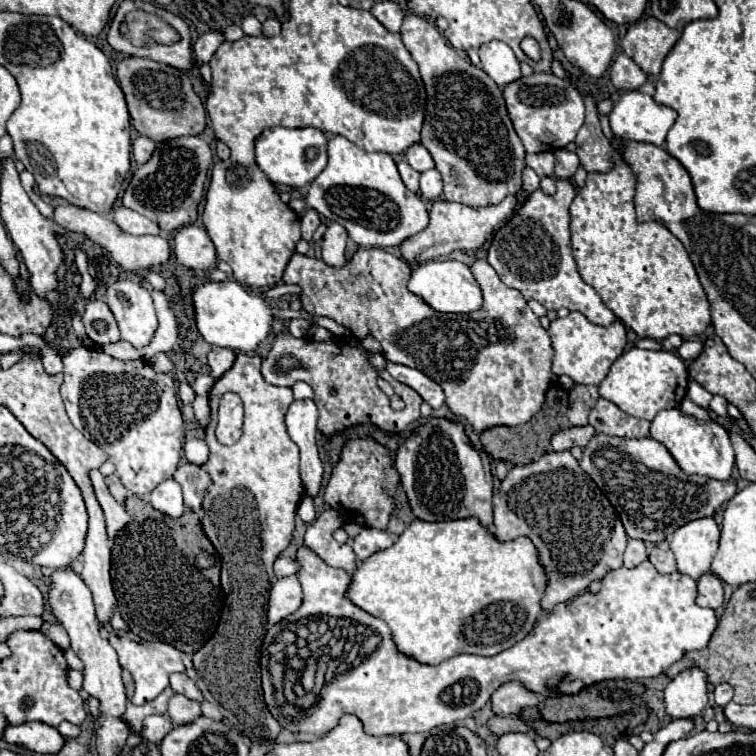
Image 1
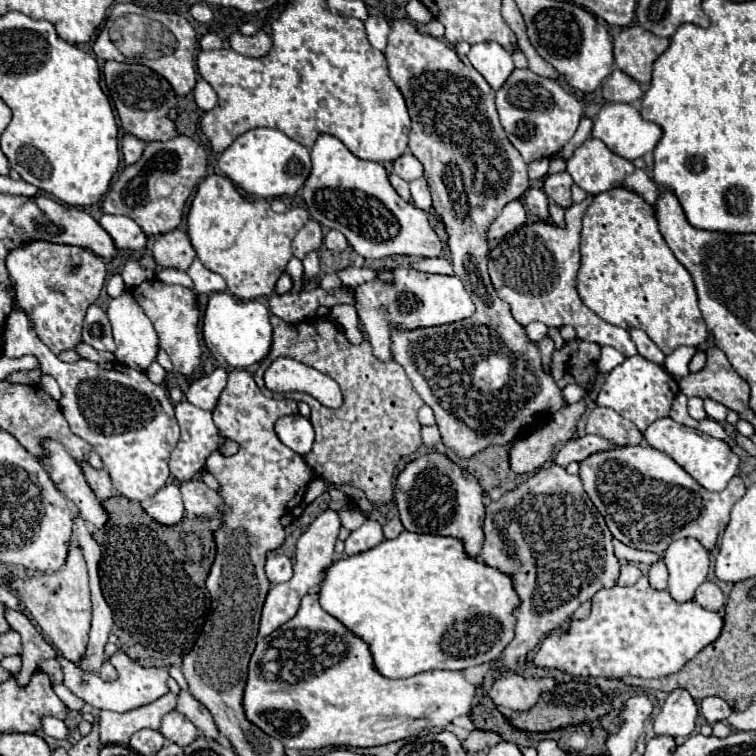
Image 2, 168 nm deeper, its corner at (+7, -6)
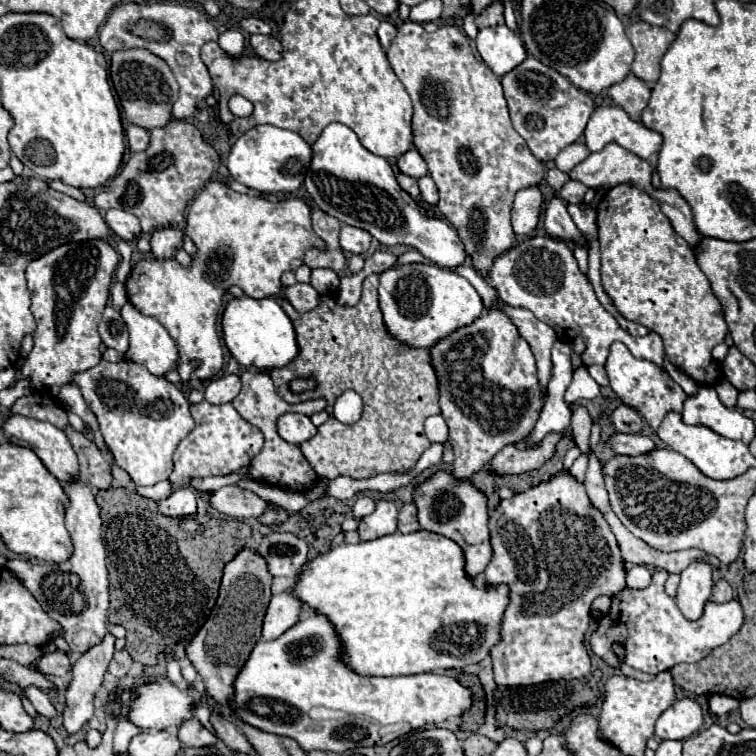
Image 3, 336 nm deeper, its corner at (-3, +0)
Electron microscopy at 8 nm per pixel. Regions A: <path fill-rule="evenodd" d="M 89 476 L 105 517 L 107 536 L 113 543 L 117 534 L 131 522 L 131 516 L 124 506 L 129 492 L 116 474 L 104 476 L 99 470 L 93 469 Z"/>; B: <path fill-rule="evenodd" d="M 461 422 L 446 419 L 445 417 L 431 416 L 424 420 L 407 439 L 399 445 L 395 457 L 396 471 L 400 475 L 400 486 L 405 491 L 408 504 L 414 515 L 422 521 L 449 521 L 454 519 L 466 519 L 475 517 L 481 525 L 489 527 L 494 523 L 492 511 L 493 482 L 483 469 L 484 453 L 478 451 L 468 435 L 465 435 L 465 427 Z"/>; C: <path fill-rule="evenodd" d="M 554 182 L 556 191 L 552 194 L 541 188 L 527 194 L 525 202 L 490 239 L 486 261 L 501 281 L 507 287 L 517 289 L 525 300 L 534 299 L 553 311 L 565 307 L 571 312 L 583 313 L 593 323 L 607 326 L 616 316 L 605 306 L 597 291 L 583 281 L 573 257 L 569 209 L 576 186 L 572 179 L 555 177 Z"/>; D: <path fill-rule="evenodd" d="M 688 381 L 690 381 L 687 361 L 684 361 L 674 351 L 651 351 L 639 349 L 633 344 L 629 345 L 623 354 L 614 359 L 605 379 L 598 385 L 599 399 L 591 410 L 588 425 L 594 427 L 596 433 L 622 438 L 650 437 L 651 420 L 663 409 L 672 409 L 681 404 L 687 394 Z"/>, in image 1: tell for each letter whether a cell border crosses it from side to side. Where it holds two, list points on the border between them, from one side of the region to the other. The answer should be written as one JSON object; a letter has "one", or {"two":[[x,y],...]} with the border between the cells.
{"A":{"two":[[104,476],[104,483],[109,493],[123,505]]},"B":"one","C":"one","D":{"two":[[600,397],[603,396],[611,400],[628,414],[646,418],[650,422]]}}

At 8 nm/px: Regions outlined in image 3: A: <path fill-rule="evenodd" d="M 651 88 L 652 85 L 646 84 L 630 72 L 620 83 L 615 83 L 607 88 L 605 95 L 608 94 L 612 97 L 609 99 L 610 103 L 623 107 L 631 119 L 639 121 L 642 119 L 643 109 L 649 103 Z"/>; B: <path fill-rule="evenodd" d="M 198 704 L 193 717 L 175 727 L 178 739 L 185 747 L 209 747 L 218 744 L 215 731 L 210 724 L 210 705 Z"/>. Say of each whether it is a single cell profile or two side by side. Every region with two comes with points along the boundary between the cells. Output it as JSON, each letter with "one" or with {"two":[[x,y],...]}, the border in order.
{"A":"one","B":{"two":[[193,716],[204,725],[214,733]]}}

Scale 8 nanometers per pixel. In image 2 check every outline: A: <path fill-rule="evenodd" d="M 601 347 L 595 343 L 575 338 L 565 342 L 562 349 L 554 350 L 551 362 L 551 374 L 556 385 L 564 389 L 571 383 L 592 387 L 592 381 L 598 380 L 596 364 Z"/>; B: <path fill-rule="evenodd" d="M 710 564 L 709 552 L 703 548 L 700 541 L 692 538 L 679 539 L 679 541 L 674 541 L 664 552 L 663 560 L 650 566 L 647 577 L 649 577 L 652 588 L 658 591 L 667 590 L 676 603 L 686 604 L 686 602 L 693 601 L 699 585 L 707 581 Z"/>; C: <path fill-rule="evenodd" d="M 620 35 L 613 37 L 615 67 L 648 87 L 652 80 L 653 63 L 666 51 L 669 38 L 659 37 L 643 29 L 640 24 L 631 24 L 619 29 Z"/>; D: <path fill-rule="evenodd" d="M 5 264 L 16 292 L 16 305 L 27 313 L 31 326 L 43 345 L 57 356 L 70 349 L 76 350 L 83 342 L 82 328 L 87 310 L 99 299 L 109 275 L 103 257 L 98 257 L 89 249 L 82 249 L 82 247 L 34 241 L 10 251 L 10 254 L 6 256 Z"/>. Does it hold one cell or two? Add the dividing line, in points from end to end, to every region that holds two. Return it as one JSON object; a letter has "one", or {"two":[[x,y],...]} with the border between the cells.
{"A":"one","B":{"two":[[663,560],[662,562],[668,571],[667,589]]},"C":"one","D":"one"}

